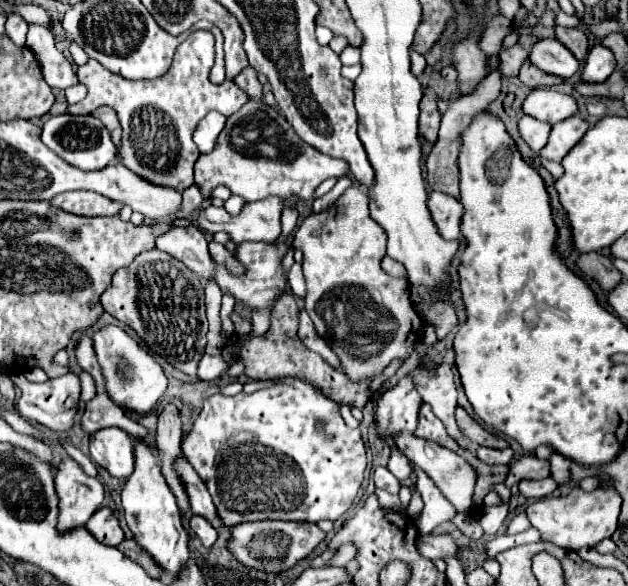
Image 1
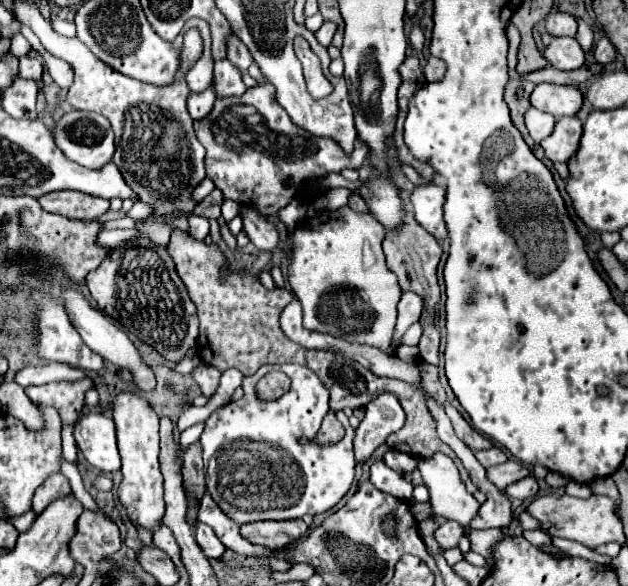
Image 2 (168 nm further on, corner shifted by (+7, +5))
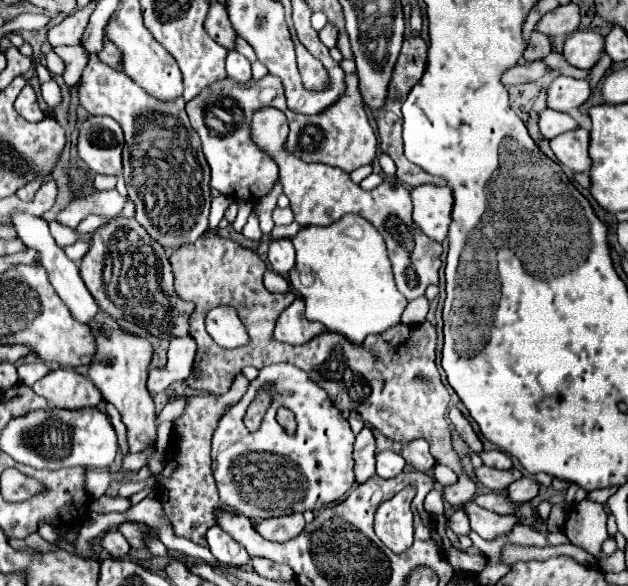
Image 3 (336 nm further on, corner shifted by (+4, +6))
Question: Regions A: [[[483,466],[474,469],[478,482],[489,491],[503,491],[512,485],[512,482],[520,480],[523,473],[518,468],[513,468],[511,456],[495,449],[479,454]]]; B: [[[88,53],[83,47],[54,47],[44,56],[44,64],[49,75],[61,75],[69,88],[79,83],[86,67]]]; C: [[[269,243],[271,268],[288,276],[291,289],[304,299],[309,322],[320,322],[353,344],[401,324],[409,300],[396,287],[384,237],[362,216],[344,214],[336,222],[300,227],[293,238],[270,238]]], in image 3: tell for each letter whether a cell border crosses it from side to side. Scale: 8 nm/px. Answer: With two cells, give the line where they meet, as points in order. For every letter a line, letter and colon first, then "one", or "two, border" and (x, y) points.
A: two, border (483, 465), (498, 469), (512, 467)
B: two, border (53, 50), (62, 60), (64, 66), (61, 75)
C: two, border (291, 239), (294, 250), (294, 263), (288, 271), (288, 275)

